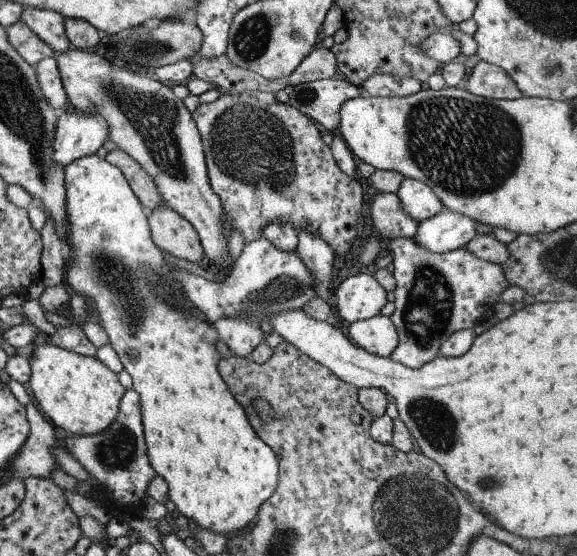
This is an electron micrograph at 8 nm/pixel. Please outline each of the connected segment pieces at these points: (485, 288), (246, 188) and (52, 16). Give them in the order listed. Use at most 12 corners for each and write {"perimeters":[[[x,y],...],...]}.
{"perimeters":[[[389,240],[398,343],[411,370],[473,329],[508,285],[463,247]],[[273,93],[190,112],[226,229],[319,236],[337,261],[358,176]],[[24,7],[20,20],[55,56],[71,47],[57,12]]]}

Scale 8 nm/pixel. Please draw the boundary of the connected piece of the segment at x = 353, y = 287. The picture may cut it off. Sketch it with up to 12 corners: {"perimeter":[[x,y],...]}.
{"perimeter":[[371,274],[335,289],[337,314],[349,324],[373,318],[385,294]]}

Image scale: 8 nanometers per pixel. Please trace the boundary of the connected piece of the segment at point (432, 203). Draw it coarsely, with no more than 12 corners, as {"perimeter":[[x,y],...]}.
{"perimeter":[[404,178],[395,194],[418,223],[442,207],[429,186]]}

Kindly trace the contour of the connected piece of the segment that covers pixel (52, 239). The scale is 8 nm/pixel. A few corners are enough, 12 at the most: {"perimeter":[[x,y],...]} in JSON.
{"perimeter":[[45,214],[40,230],[41,281],[45,287],[63,282],[66,253]]}

